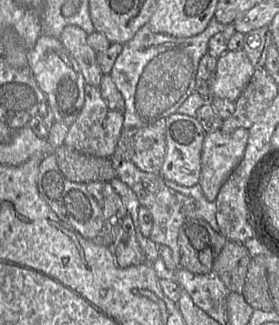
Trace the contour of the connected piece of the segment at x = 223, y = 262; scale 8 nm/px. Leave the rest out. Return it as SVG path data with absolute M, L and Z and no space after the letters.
M226 241L215 259L212 271L223 281L229 292L241 293L250 256L242 243Z

